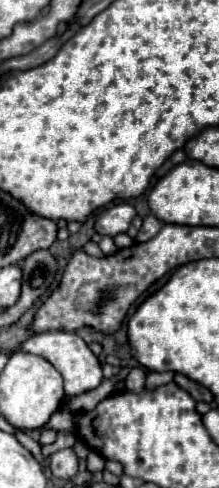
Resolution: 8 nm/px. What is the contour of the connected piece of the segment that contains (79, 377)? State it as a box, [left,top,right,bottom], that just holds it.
[18,332,104,396]

